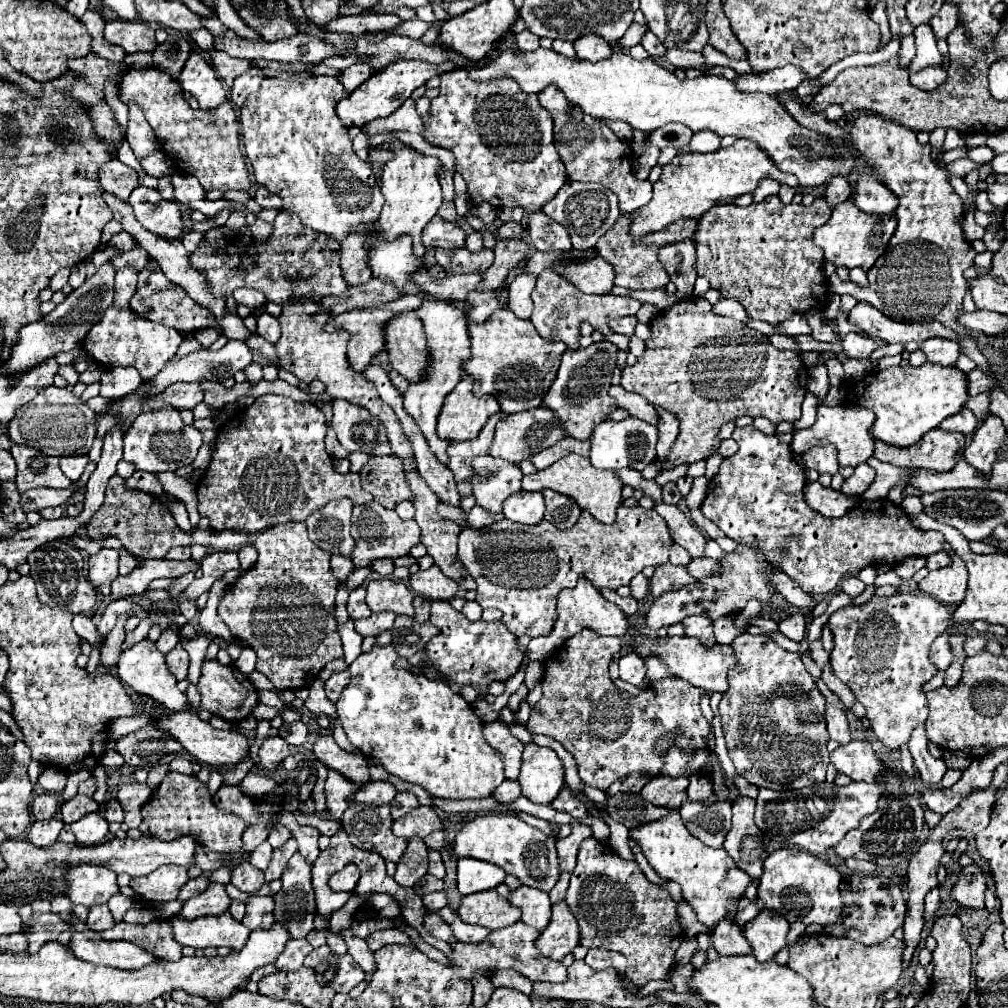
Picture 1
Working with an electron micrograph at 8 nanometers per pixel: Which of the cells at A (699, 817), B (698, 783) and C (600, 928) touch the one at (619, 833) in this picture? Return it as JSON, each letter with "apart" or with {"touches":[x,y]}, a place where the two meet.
{"A":"apart","B":"apart","C":{"touches":[618,854]}}

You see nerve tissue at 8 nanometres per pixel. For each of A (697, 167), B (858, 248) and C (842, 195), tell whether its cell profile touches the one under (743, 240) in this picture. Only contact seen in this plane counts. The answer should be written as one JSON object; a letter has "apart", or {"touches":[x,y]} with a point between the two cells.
{"A":{"touches":[714,207]},"B":{"touches":[815,242]},"C":{"touches":[826,202]}}

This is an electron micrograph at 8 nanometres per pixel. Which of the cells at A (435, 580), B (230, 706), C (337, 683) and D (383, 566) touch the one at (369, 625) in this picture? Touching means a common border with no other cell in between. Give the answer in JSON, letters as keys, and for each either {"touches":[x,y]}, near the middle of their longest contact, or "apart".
{"A":"apart","B":"apart","C":"apart","D":"apart"}

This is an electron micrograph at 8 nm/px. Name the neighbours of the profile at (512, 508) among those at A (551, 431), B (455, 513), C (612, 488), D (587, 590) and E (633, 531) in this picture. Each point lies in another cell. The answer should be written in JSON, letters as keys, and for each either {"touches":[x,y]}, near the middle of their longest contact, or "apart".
{"A":"apart","B":"apart","C":{"touches":[531,491]},"D":"apart","E":{"touches":[521,523]}}

